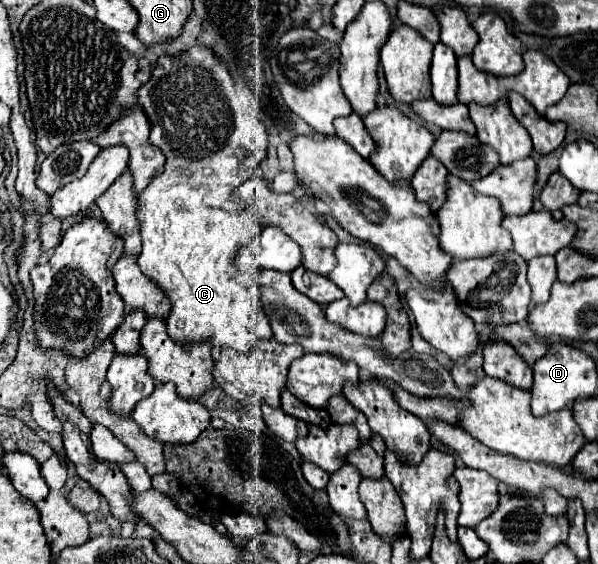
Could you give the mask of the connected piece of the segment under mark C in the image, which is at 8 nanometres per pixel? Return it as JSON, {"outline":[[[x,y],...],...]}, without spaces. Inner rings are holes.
{"outline":[[[194,45],[178,55],[160,55],[150,73],[150,81],[138,89],[136,103],[144,109],[150,121],[148,141],[164,151],[166,161],[164,171],[154,175],[146,189],[138,195],[136,205],[142,253],[140,257],[122,253],[114,263],[112,275],[116,291],[128,309],[144,309],[146,315],[158,317],[168,317],[170,313],[168,333],[176,343],[210,339],[214,347],[234,347],[238,353],[250,353],[256,341],[252,331],[252,319],[256,313],[246,281],[238,271],[236,253],[242,247],[248,247],[262,233],[262,225],[258,223],[254,207],[238,199],[234,189],[256,171],[256,153],[264,157],[268,143],[266,127],[254,111],[246,111],[242,107],[228,65],[206,45]]]}

